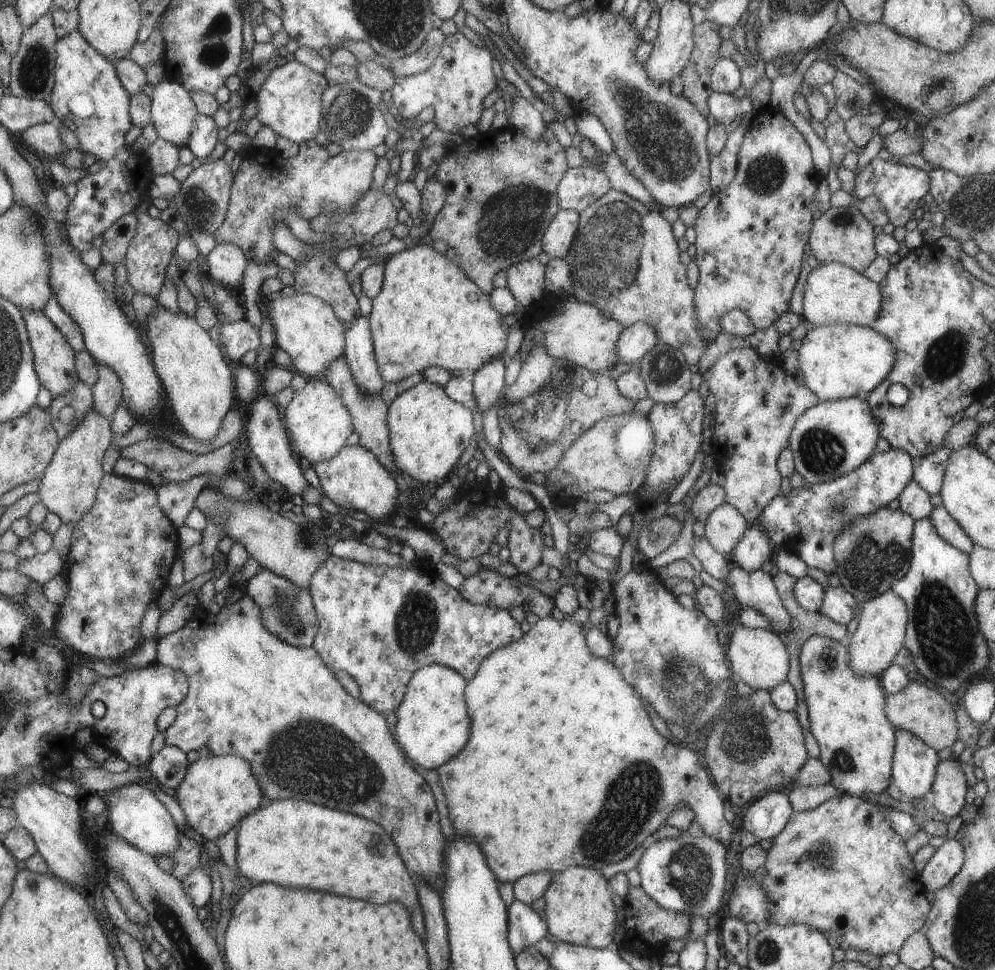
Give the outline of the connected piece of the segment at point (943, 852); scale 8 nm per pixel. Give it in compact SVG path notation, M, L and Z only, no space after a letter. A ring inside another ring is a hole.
M944 839L919 873L919 880L926 885L927 890L937 890L957 874L963 859L962 846L955 839Z

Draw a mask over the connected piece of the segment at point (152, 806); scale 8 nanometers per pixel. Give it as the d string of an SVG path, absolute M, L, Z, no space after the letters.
M140 785L121 786L99 795L107 798L105 806L110 808L110 824L114 832L129 844L151 856L169 855L177 848L177 828L165 806Z

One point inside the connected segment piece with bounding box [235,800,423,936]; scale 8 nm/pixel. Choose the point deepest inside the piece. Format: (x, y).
(287, 842)

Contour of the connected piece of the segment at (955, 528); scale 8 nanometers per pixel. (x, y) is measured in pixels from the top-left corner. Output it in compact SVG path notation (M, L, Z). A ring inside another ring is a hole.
M943 506L935 507L927 516L937 529L939 536L950 545L954 545L961 552L969 554L974 550L975 544L967 536L961 525L946 511Z

